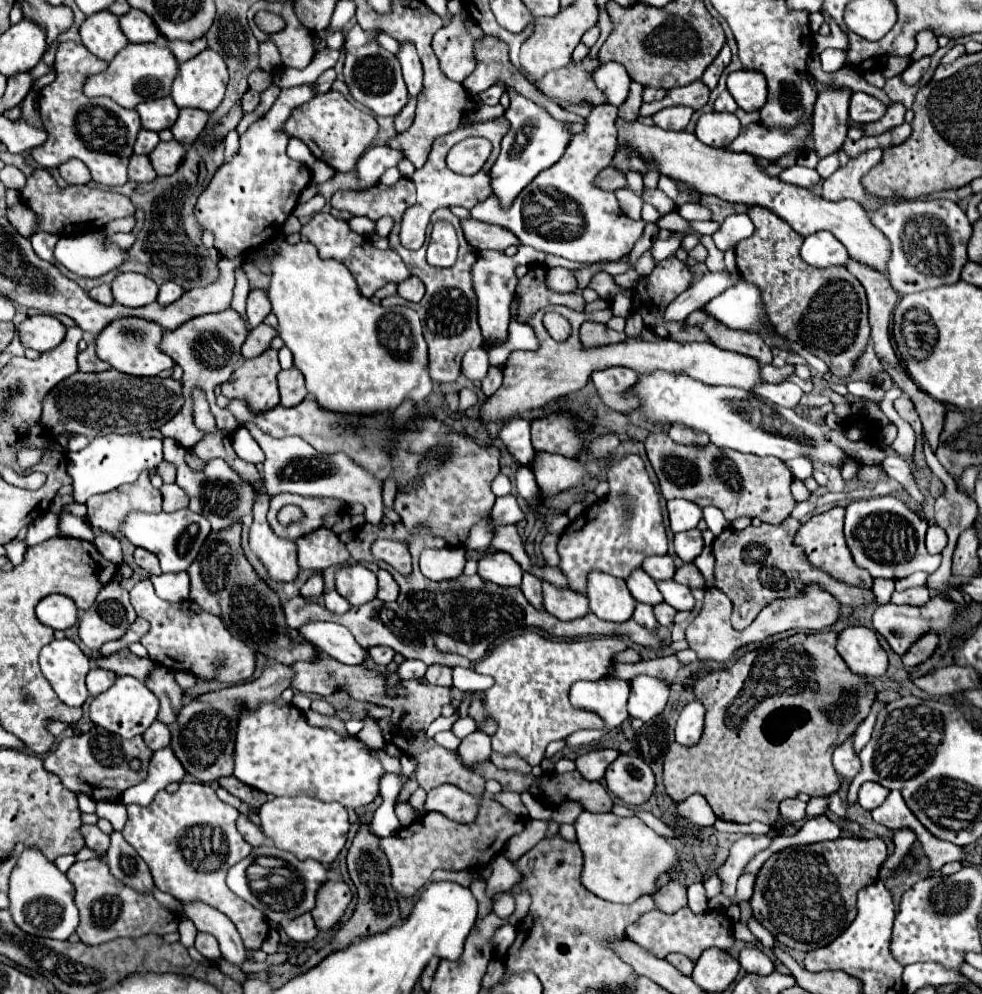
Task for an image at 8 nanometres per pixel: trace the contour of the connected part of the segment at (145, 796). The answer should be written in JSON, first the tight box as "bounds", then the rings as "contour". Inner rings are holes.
{"bounds":[121,746,185,806],"contour":[[[169,746],[153,752],[147,772],[149,772],[147,778],[141,784],[125,790],[125,794],[121,798],[123,804],[135,802],[139,806],[147,806],[147,804],[151,804],[153,796],[159,790],[163,790],[171,782],[181,782],[183,776],[185,776],[185,770],[181,768],[179,760],[175,758],[175,754]]]}

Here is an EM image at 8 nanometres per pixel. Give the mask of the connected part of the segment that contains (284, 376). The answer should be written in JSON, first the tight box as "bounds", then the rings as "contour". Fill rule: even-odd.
{"bounds":[277,368,307,408],"contour":[[[297,368],[281,370],[277,380],[279,380],[279,392],[281,392],[281,406],[285,408],[297,406],[307,396],[305,378]]]}

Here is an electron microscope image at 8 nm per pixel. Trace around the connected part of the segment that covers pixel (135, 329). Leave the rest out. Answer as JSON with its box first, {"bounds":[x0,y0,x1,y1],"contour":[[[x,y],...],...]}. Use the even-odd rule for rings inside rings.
{"bounds":[97,318,173,376],"contour":[[[121,318],[111,322],[97,338],[97,356],[103,362],[109,362],[115,370],[131,374],[131,376],[157,376],[163,370],[171,370],[173,360],[159,350],[161,342],[161,326],[155,322],[147,322],[141,318]]]}

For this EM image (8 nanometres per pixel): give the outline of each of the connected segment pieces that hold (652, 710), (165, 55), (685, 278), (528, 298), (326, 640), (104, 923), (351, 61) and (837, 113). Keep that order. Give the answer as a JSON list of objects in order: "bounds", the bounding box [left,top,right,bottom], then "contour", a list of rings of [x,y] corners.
[{"bounds":[629,676,669,722],"contour":[[[635,676],[631,680],[631,694],[629,694],[629,714],[631,718],[639,718],[643,722],[653,720],[659,716],[667,704],[669,688],[651,676]]]},{"bounds":[83,44,179,108],"contour":[[[127,44],[123,50],[115,54],[115,58],[109,62],[109,66],[95,74],[93,78],[87,78],[83,84],[83,92],[89,98],[95,96],[109,96],[113,102],[117,102],[123,108],[135,108],[141,102],[165,98],[171,92],[171,82],[179,70],[177,60],[169,52],[167,46],[151,44]]]},{"bounds":[631,256,705,342],"contour":[[[669,256],[667,260],[659,262],[649,276],[639,278],[639,282],[637,282],[635,290],[633,290],[633,298],[631,298],[631,312],[641,314],[645,326],[649,330],[653,330],[659,338],[675,340],[675,342],[705,342],[705,334],[697,326],[687,326],[685,322],[681,322],[681,324],[665,324],[665,318],[663,318],[665,308],[681,292],[685,292],[685,288],[689,288],[691,282],[693,282],[693,274],[689,270],[689,266],[685,262],[681,262],[681,260],[677,260],[675,256]]]},{"bounds":[517,266,585,322],"contour":[[[529,266],[529,272],[519,280],[517,294],[519,294],[519,316],[517,320],[523,322],[537,310],[545,308],[545,304],[563,304],[573,310],[583,310],[585,300],[581,294],[555,294],[545,286],[545,266]]]},{"bounds":[301,622,367,666],"contour":[[[313,622],[303,626],[301,634],[307,638],[307,642],[327,652],[331,658],[335,658],[341,664],[359,666],[367,660],[367,650],[361,648],[353,638],[353,634],[341,624]]]},{"bounds":[67,860,181,946],"contour":[[[87,860],[87,862],[75,862],[67,870],[67,878],[75,886],[75,904],[81,912],[81,922],[77,928],[77,936],[87,946],[97,946],[115,938],[137,938],[143,934],[159,934],[165,936],[169,932],[175,932],[181,916],[161,906],[153,894],[139,894],[133,888],[121,884],[111,872],[109,866],[103,860]]]},{"bounds":[343,28,409,116],"contour":[[[357,28],[357,30],[347,32],[347,36],[345,36],[345,68],[343,68],[345,84],[349,86],[349,92],[353,94],[353,98],[357,102],[365,104],[373,114],[397,116],[409,100],[407,86],[403,82],[401,64],[399,64],[397,56],[383,50],[381,46],[377,46],[377,42],[373,40],[375,34],[379,34],[379,30],[365,32],[365,30]]]},{"bounds":[813,88,849,158],"contour":[[[849,88],[819,94],[813,110],[813,142],[819,158],[841,150],[849,130],[849,98]]]}]

